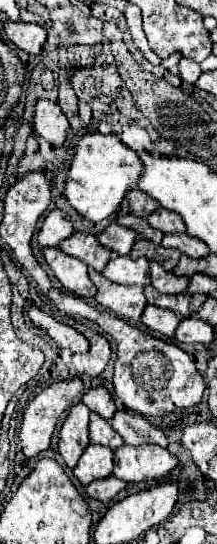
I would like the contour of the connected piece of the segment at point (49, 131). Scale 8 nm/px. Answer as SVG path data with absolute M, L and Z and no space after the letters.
M39 100L35 104L33 112L33 132L41 138L45 138L49 144L63 144L65 142L65 130L69 126L63 110L53 100Z

